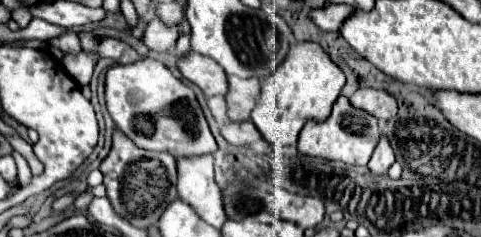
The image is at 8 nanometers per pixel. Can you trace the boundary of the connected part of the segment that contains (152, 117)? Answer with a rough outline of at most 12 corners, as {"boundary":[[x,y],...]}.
{"boundary":[[151,57],[111,67],[107,111],[145,151],[213,155],[193,89]]}

